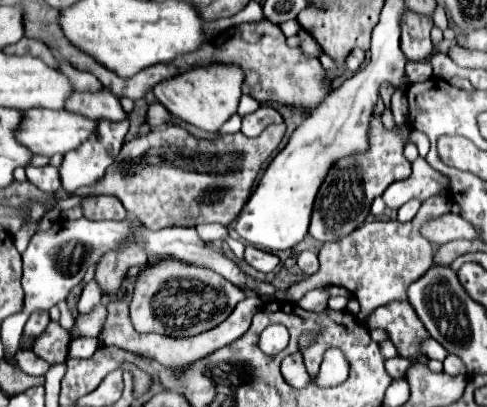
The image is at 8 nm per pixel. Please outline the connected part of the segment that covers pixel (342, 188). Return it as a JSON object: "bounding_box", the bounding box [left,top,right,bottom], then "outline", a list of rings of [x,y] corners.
{"bounding_box":[309,113,411,241],"outline":[[[377,113],[371,115],[369,123],[369,149],[365,153],[349,155],[341,161],[337,161],[331,171],[327,173],[325,181],[321,183],[321,189],[313,203],[313,215],[309,233],[317,241],[337,241],[345,235],[349,235],[353,229],[365,223],[369,215],[369,207],[375,197],[383,195],[383,191],[393,183],[407,179],[411,175],[411,163],[403,155],[403,147],[407,143],[407,137],[411,133],[409,124],[396,126],[388,130],[381,125],[381,117]]]}

